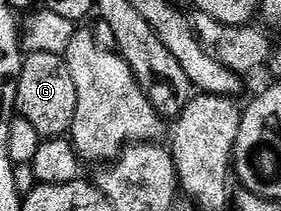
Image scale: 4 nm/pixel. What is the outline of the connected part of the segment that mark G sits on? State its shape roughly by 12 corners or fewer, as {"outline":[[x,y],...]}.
{"outline":[[34,53],[16,80],[19,118],[41,140],[72,130],[78,93],[63,55]]}

